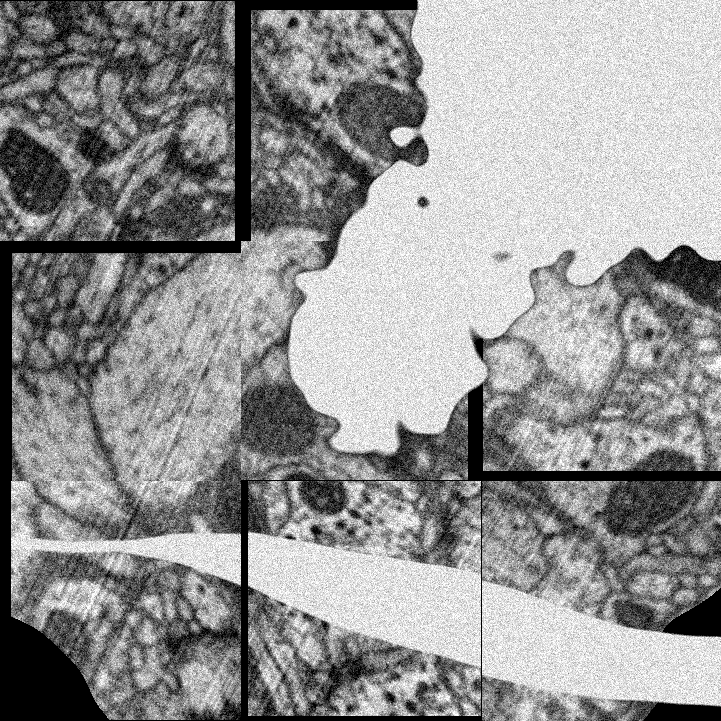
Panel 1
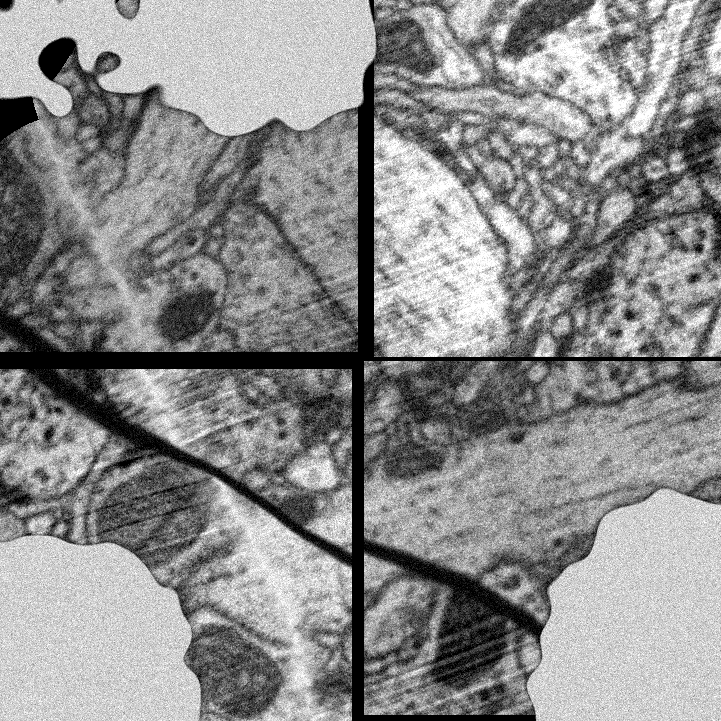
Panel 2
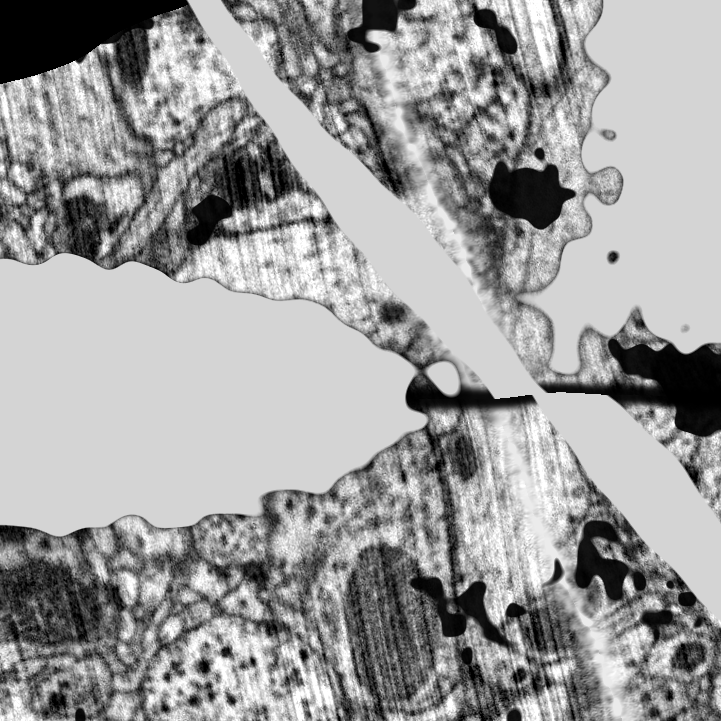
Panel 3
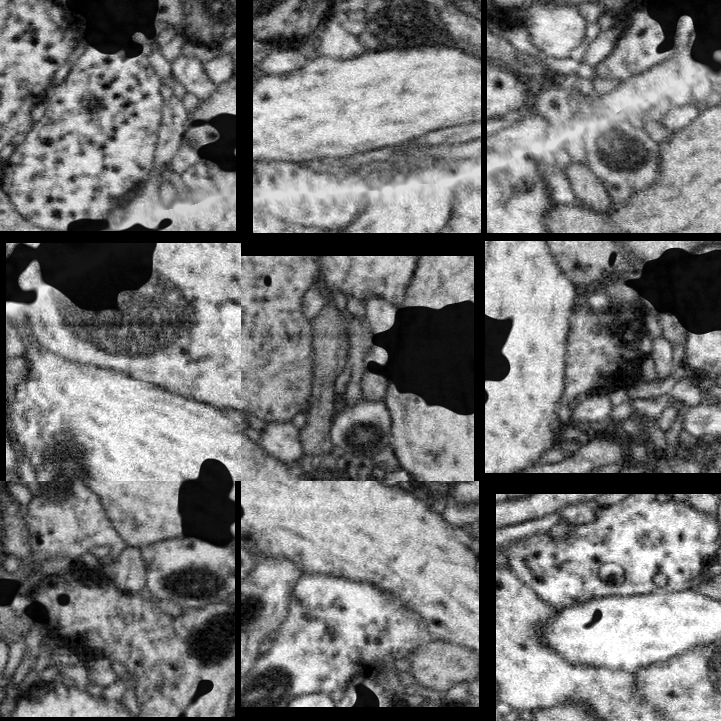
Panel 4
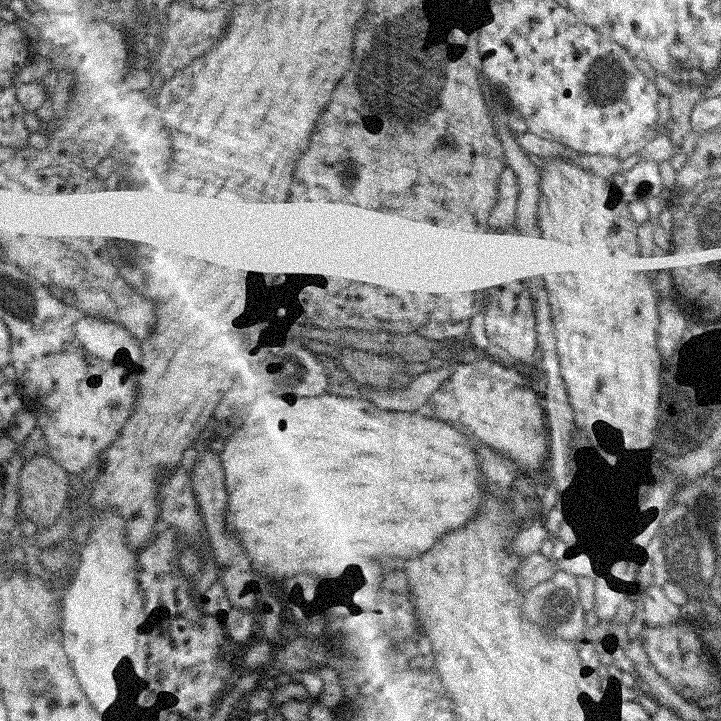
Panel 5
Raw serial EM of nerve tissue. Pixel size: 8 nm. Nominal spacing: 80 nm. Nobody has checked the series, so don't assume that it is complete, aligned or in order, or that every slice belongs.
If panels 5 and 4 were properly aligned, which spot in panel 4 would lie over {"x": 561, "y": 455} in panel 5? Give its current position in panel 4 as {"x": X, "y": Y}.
{"x": 454, "y": 154}

